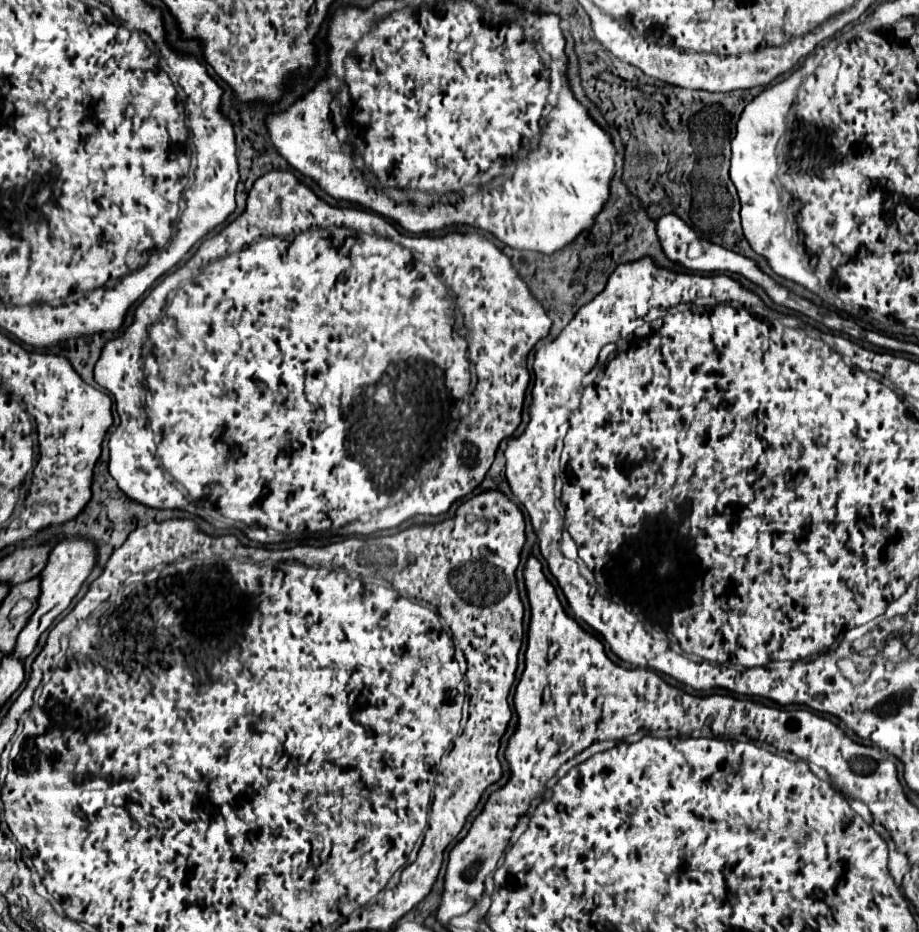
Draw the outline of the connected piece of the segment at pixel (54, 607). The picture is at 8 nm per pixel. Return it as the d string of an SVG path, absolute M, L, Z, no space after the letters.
M66 538L66 542L60 542L50 552L48 564L42 570L42 582L40 582L42 592L40 592L40 598L38 598L40 604L38 604L36 612L32 614L30 622L26 624L26 628L20 632L18 642L16 642L14 652L16 652L18 658L26 658L34 650L40 634L56 620L58 614L62 614L70 606L72 598L78 594L84 580L90 576L90 572L94 568L94 562L96 562L96 556L98 556L98 550L96 550L94 542L86 542L86 538Z

